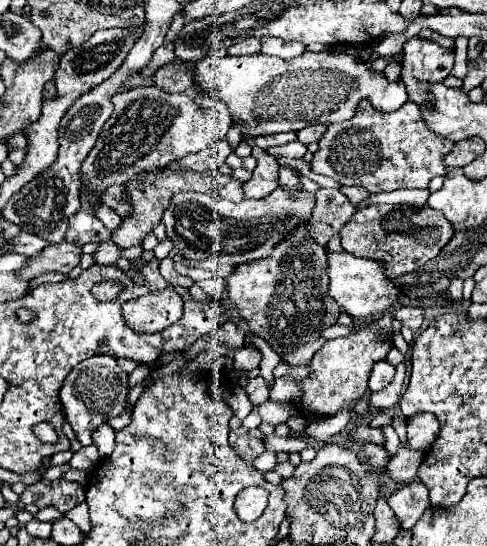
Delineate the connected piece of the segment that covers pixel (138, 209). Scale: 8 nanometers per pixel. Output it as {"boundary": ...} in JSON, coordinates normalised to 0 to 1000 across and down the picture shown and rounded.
{"boundary":[[[339,304],[335,311],[314,311],[310,319],[285,319],[285,326],[273,326],[257,341],[261,366],[269,366],[273,374],[273,388],[261,399],[253,399],[240,421],[232,421],[232,443],[244,454],[265,454],[273,447],[285,447],[302,432],[302,425],[310,425],[310,418],[331,407],[335,388],[343,385],[355,355],[363,352],[421,352],[421,355],[446,355],[474,370],[495,370],[503,363],[495,337],[499,337],[495,330],[483,330],[470,319],[454,319],[450,311],[396,315],[396,311],[343,311]]]}

